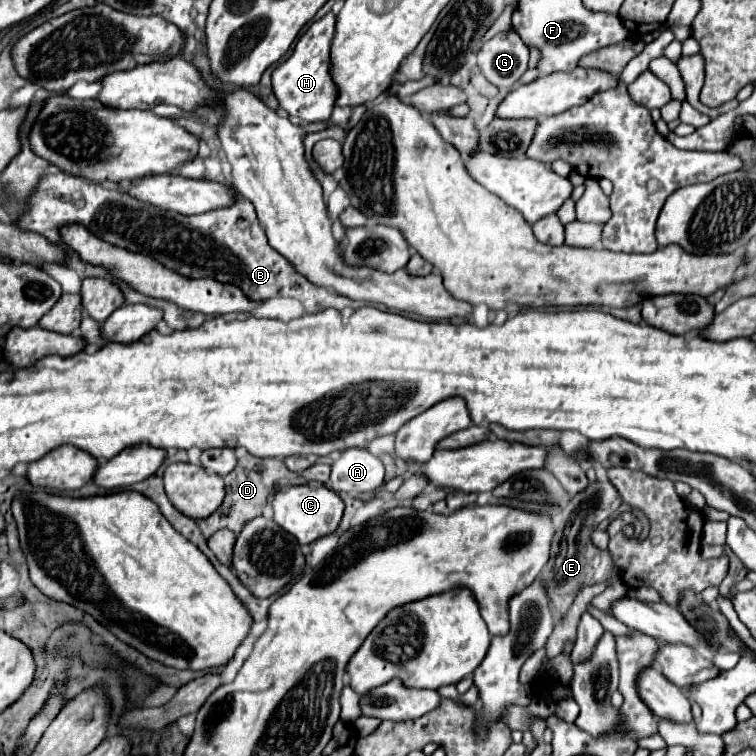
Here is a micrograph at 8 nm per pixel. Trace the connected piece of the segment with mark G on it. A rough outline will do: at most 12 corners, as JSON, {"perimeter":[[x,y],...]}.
{"perimeter":[[516,31],[498,33],[478,65],[498,89],[512,89],[528,69]]}

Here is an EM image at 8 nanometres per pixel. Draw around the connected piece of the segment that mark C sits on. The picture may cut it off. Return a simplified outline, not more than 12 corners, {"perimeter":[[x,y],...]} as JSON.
{"perimeter":[[322,485],[274,493],[274,521],[300,545],[336,531],[338,493]]}

